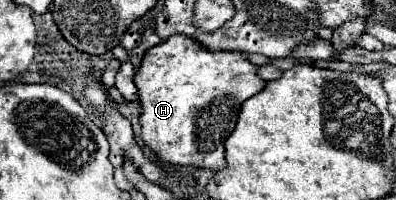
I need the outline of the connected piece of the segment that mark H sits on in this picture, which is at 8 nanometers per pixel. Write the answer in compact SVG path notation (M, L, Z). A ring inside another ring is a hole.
M173 35L145 53L135 85L143 109L139 115L141 139L161 161L221 171L227 165L223 143L237 123L241 103L259 93L265 81L257 77L257 65L249 63L243 53L211 53L189 37Z

